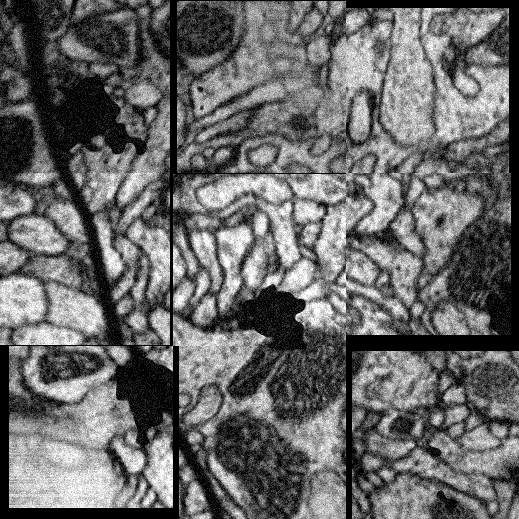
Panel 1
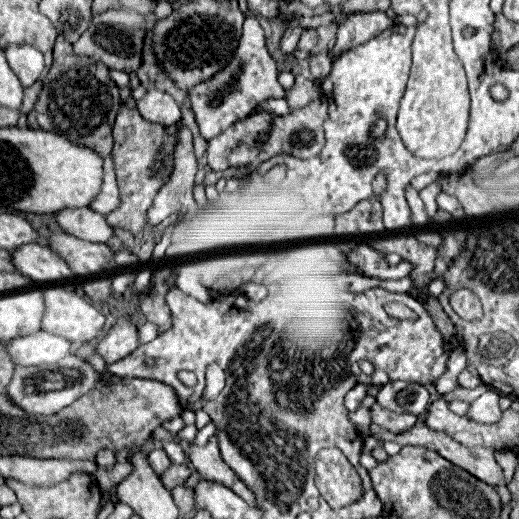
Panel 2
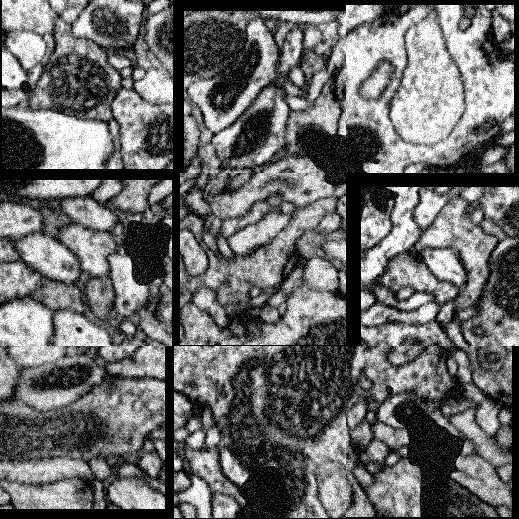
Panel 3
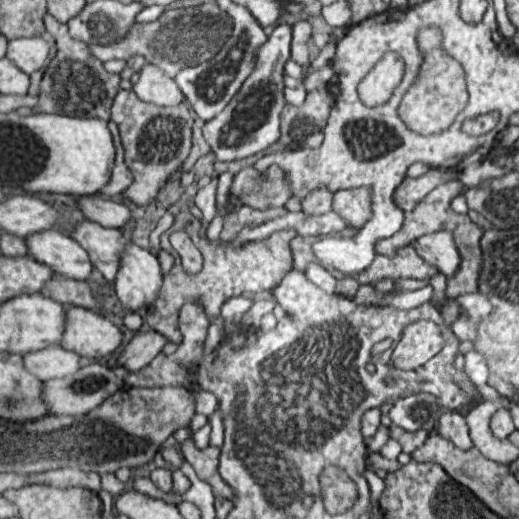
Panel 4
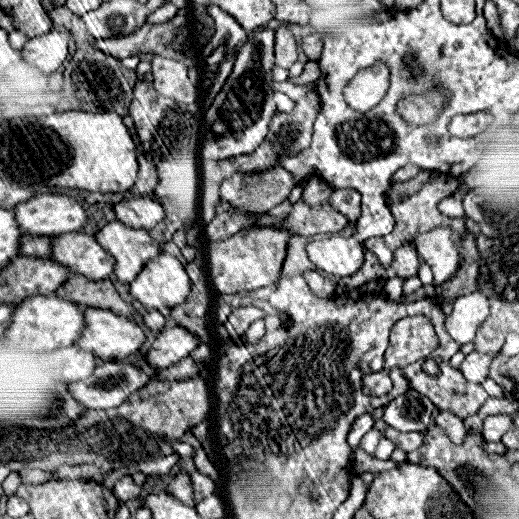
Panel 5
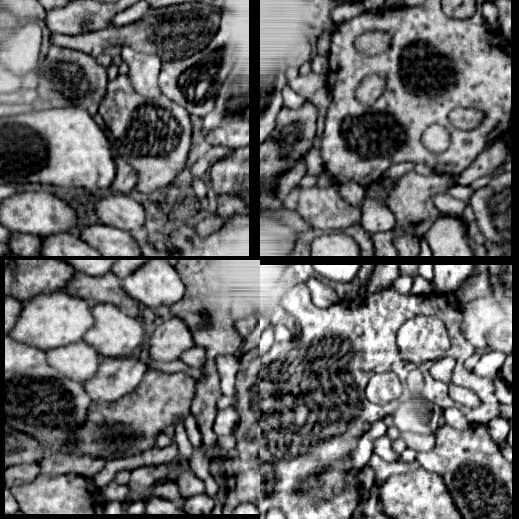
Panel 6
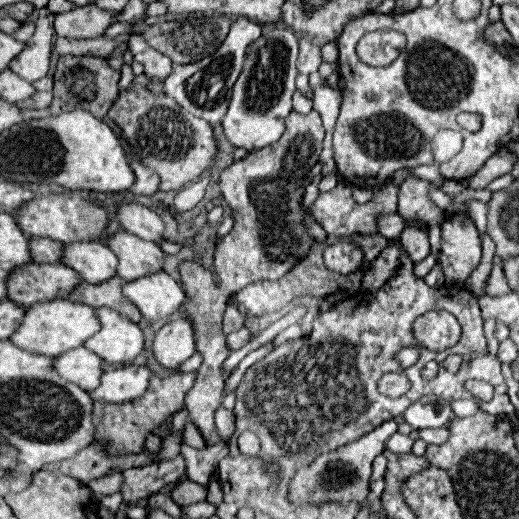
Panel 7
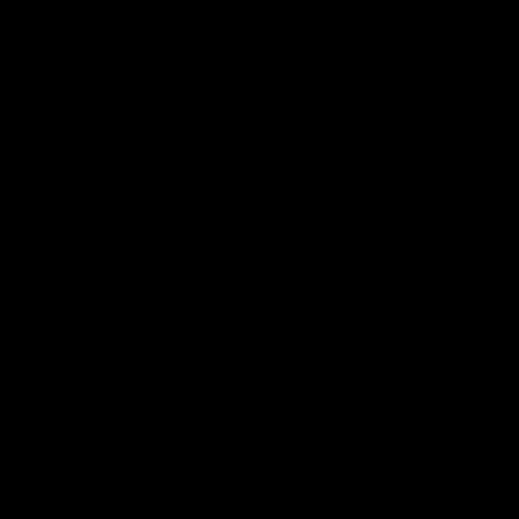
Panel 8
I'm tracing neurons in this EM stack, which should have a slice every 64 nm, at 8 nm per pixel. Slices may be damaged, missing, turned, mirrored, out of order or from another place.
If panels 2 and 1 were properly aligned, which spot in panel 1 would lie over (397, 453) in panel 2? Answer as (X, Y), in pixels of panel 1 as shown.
(396, 479)

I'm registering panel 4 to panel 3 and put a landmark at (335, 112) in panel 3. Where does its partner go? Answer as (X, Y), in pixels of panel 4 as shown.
(325, 101)

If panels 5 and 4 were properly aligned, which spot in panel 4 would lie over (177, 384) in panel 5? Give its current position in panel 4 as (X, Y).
(159, 386)

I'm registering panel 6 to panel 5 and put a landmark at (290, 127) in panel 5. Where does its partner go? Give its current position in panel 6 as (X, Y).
(295, 122)

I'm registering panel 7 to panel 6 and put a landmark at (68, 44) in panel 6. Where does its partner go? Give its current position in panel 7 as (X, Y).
(79, 48)

